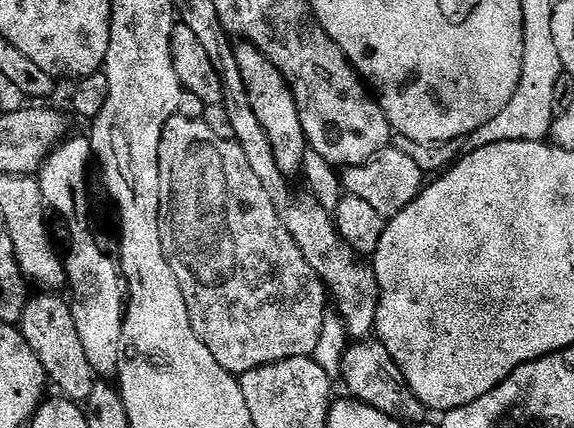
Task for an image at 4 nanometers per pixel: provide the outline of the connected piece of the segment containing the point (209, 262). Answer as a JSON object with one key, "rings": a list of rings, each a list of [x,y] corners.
{"rings":[[[176,114],[161,133],[159,140],[159,236],[163,240],[165,259],[171,264],[171,272],[175,272],[175,280],[179,280],[179,288],[183,292],[183,300],[187,304],[187,316],[191,320],[191,328],[195,328],[195,336],[203,344],[207,344],[207,352],[219,360],[227,373],[240,376],[260,366],[282,362],[288,358],[308,358],[315,352],[315,344],[319,344],[319,332],[323,332],[323,320],[327,313],[327,291],[321,277],[307,264],[303,252],[299,252],[299,244],[287,232],[283,220],[279,220],[279,212],[275,212],[275,204],[271,204],[271,196],[263,188],[259,176],[251,169],[247,156],[243,156],[243,148],[232,138],[215,136],[211,128],[200,118],[185,118]]]}

